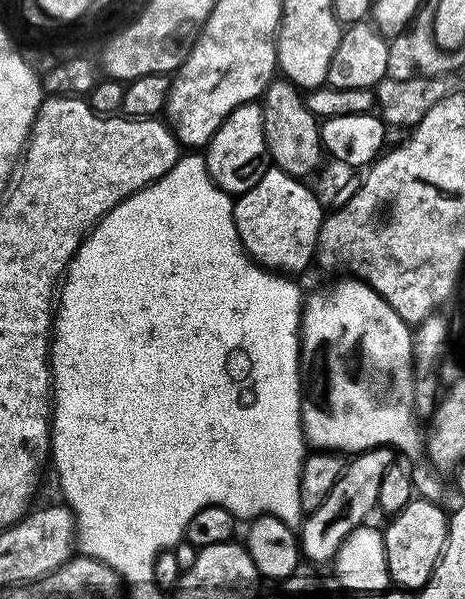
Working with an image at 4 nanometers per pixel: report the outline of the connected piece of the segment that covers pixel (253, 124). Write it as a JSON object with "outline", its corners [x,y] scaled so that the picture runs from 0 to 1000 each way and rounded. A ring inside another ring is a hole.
{"outline":[[[531,174],[497,185],[441,245],[439,262],[452,297],[482,322],[510,327],[548,311],[563,299],[563,264],[568,270],[574,262],[561,175]]]}

